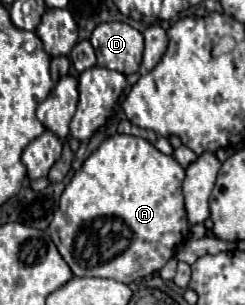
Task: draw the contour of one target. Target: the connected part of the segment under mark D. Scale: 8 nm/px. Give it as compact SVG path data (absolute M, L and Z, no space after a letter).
M108 22L100 24L90 38L96 56L98 66L122 72L122 74L134 74L140 70L142 60L142 34L124 24L124 22Z

